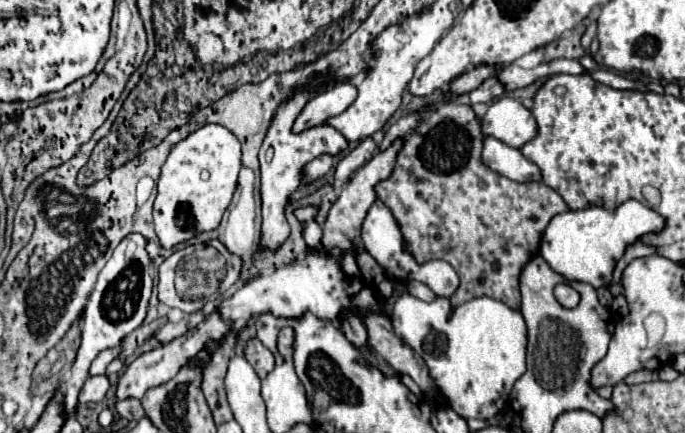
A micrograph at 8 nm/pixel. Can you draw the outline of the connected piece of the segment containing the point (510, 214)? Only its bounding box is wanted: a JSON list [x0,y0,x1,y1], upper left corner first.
[375,101,567,309]

